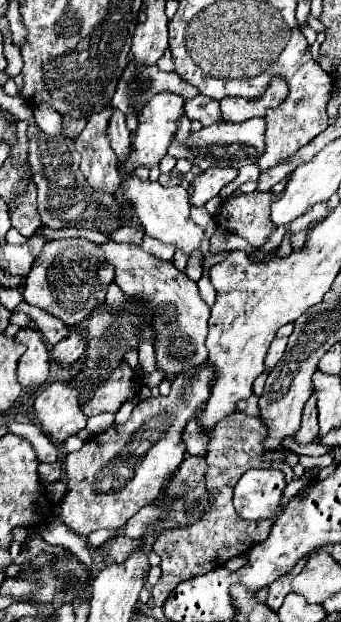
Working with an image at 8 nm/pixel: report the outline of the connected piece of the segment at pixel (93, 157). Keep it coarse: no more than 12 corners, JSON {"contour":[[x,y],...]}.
{"contour":[[112,107],[88,119],[76,139],[80,171],[98,191],[120,187],[106,137]]}

